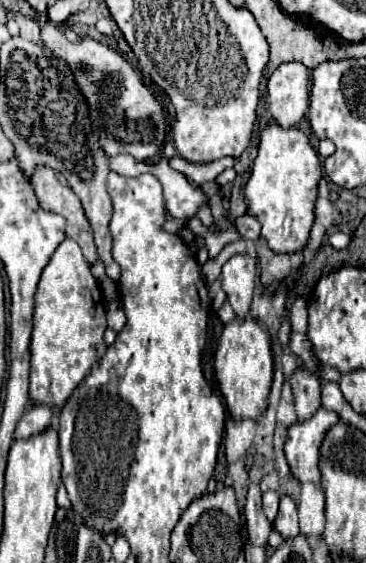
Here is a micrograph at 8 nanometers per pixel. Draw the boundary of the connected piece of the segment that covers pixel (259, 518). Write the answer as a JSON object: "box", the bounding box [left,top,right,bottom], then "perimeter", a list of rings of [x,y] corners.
{"box":[243,483,271,547],"perimeter":[[[257,483],[249,485],[243,513],[245,513],[245,519],[247,519],[249,541],[255,543],[255,545],[265,547],[269,531],[271,531],[271,525],[269,525],[269,521],[265,519],[265,515],[261,511],[261,489],[259,489]]]}

